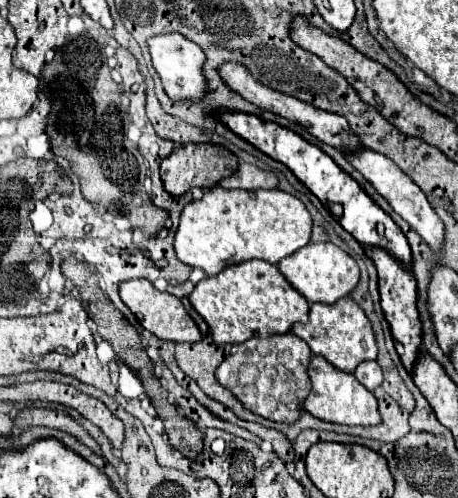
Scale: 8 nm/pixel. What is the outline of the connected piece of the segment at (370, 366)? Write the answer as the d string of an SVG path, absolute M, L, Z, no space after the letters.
M363 361L363 363L359 363L359 367L355 369L353 375L369 391L375 391L381 385L381 381L383 381L383 373L381 373L381 367L379 367L377 361Z

